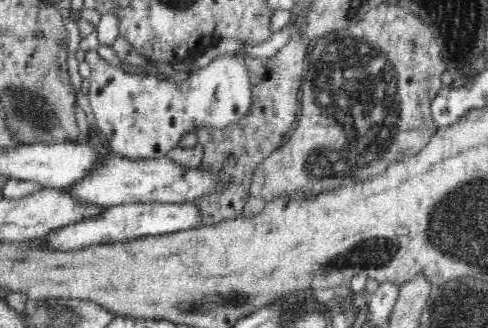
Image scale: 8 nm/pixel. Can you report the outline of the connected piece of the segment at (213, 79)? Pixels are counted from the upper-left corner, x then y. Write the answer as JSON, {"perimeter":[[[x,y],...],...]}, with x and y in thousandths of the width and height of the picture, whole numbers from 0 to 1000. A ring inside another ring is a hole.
{"perimeter":[[[197,152],[174,159],[174,186],[184,201],[180,235],[180,308],[197,384],[213,415],[225,463],[262,485],[307,485],[338,479],[340,466],[367,448],[373,418],[406,405],[410,393],[459,396],[486,360],[500,357],[516,311],[516,256],[496,177],[445,174],[426,198],[387,226],[381,247],[361,253],[344,238],[324,238],[314,226],[262,223],[234,192],[221,192]]]}

